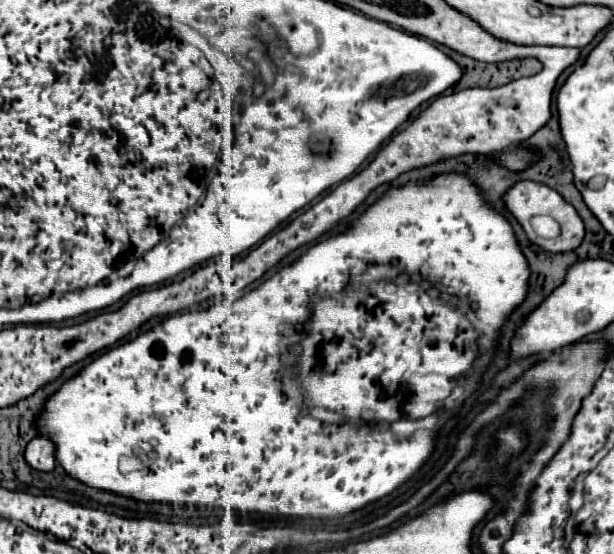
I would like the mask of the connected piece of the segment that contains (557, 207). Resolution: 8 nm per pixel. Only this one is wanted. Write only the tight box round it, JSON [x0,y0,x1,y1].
[504,181,584,253]

